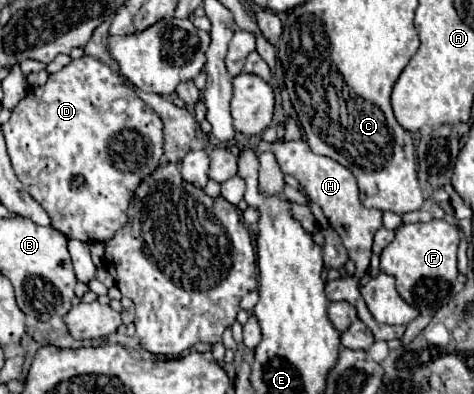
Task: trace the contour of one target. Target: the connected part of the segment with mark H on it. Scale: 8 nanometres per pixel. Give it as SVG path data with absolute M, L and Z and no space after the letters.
M299 139L299 141L277 141L273 143L271 149L279 161L279 167L283 173L293 175L305 189L305 193L311 197L311 201L315 201L329 225L333 225L333 229L341 235L343 245L349 253L349 259L355 263L355 277L361 279L369 267L371 261L371 245L373 245L373 235L375 231L383 225L381 221L381 211L379 209L367 209L363 207L363 203L359 201L359 191L357 191L357 183L355 177L349 169L345 169L343 165L339 165L337 161L323 157L323 155L315 155L311 153L309 145Z

